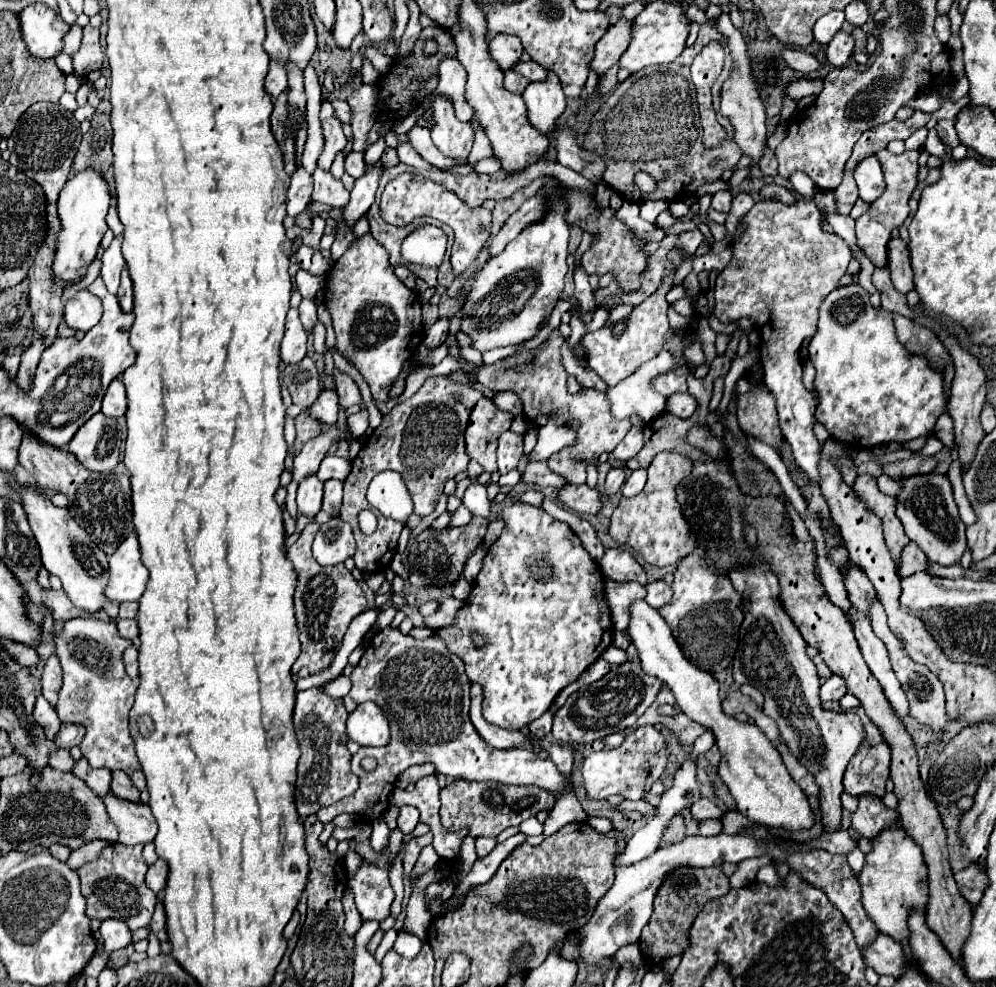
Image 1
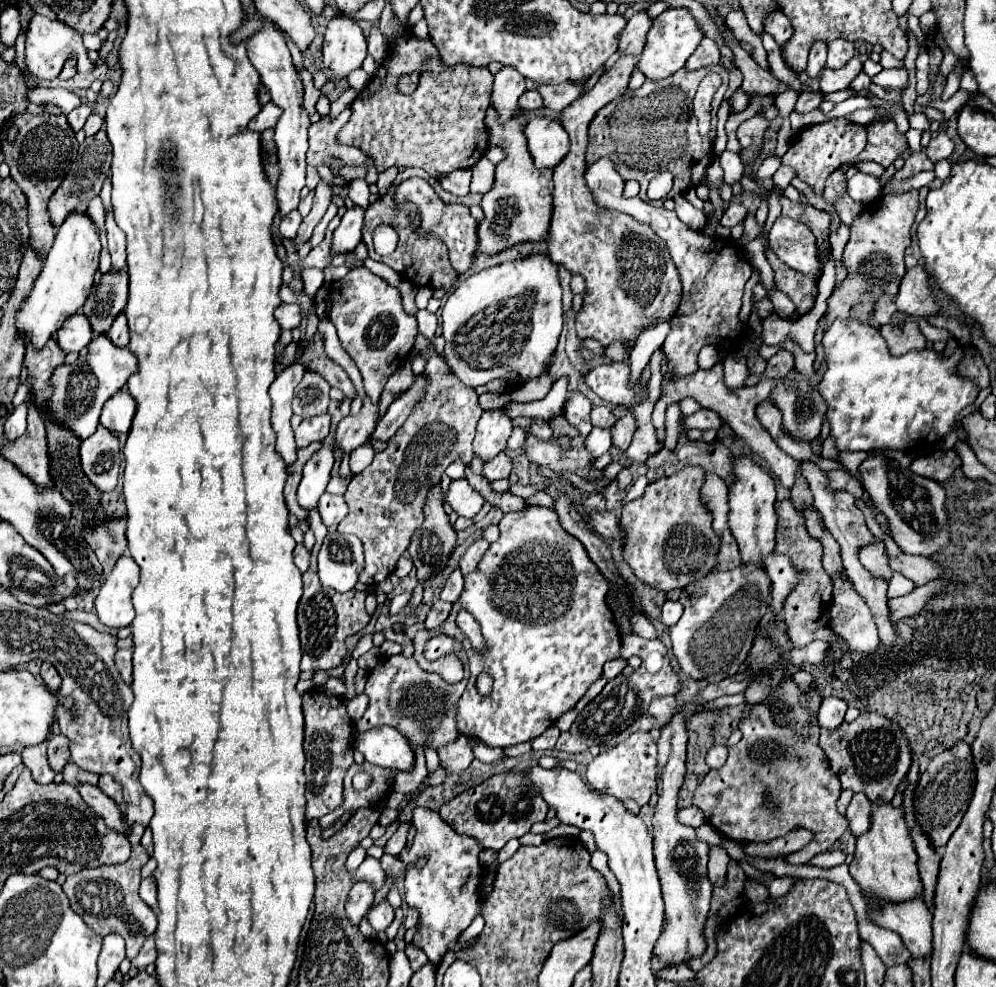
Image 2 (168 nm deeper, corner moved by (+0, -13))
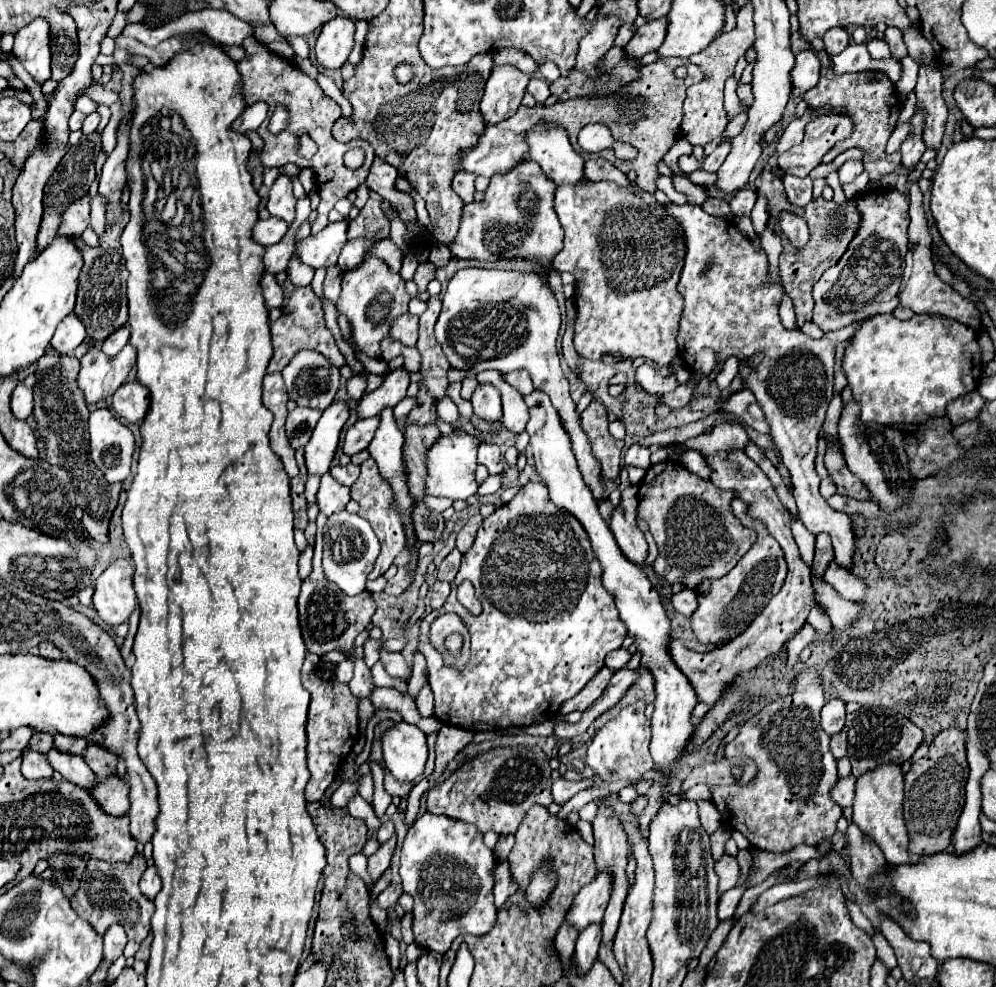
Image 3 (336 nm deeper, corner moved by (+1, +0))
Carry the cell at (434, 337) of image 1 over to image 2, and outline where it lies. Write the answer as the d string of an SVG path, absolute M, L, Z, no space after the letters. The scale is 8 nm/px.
M417 375L415 383L411 389L407 389L401 397L397 397L391 407L387 409L387 413L381 417L381 421L377 423L375 431L369 435L369 443L379 439L379 441L389 441L393 433L397 433L397 429L405 423L405 419L409 417L409 411L413 409L413 403L417 403L417 399L421 399L421 391L425 387L425 377Z

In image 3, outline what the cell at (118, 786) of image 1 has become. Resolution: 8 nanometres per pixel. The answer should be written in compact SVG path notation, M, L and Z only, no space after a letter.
M90 746L84 752L86 764L92 768L92 772L98 776L98 780L104 780L116 772L118 758L114 754L108 754L108 750L102 750L100 746Z

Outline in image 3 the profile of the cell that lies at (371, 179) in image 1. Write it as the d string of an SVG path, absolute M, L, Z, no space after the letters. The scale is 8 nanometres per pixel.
M340 220L328 224L320 234L308 236L296 244L296 254L300 250L300 260L312 268L330 268L338 262L340 250L348 242L348 222Z

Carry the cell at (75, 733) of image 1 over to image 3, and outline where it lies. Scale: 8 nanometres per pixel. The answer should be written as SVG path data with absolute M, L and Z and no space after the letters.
M34 732L34 736L28 742L28 746L32 750L38 750L42 754L48 754L48 750L52 750L52 744L54 744L52 734L48 734L48 732Z

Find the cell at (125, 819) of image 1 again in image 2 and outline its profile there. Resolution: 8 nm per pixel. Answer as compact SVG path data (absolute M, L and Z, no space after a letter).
M83 783L83 785L79 785L79 793L81 793L83 801L85 801L97 815L101 815L111 829L121 831L121 833L127 831L125 817L123 817L123 813L119 811L117 803L115 803L111 797L107 797L99 787L93 787L93 785Z

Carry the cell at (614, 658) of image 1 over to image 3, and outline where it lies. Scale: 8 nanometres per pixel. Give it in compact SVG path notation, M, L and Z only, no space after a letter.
M626 648L612 650L612 652L608 652L608 656L606 656L606 666L616 672L616 670L620 670L620 668L624 668L624 666L628 664L630 656L632 656L632 654L630 654Z

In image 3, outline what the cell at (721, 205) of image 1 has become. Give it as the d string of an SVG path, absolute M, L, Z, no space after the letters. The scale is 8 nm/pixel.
M742 188L738 192L734 192L734 196L730 198L730 210L734 216L750 216L754 204L756 204L756 192L750 188Z

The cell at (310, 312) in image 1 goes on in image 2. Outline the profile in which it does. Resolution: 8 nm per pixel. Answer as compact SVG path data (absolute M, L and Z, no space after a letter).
M281 303L275 309L275 319L279 321L281 329L295 329L295 327L299 327L299 321L301 321L301 309L299 309L299 305Z

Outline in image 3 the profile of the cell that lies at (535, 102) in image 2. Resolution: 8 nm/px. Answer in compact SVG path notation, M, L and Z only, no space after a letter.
M532 78L532 80L528 82L528 88L526 88L526 90L536 98L538 104L544 104L544 100L550 96L548 82L544 82L544 80L536 80L536 78Z

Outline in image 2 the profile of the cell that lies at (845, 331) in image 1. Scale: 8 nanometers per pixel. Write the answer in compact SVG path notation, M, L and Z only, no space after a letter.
M855 319L833 321L823 335L823 347L827 371L819 387L829 403L827 419L839 451L931 447L951 431L957 413L979 395L977 385L957 373L961 347L951 359L943 359L943 351L933 349L893 357L883 335Z

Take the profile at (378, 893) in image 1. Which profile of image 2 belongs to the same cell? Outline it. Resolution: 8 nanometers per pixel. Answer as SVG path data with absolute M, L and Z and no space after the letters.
M383 901L383 903L375 905L375 907L369 911L367 917L369 917L369 923L371 923L371 927L373 927L375 931L385 931L385 929L391 925L393 915L395 915L393 907L391 907L387 901Z

